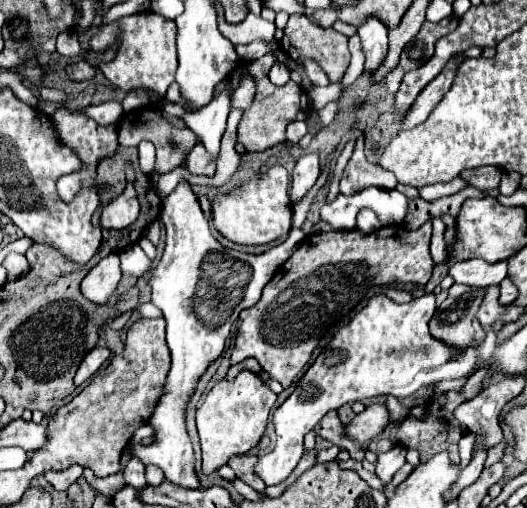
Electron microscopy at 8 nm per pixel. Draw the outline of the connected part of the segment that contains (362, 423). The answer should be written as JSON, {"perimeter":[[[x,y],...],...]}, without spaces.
{"perimeter":[[[370,405],[360,415],[356,415],[348,425],[344,425],[344,435],[350,435],[358,443],[368,443],[380,437],[388,423],[390,417],[386,405]]]}

